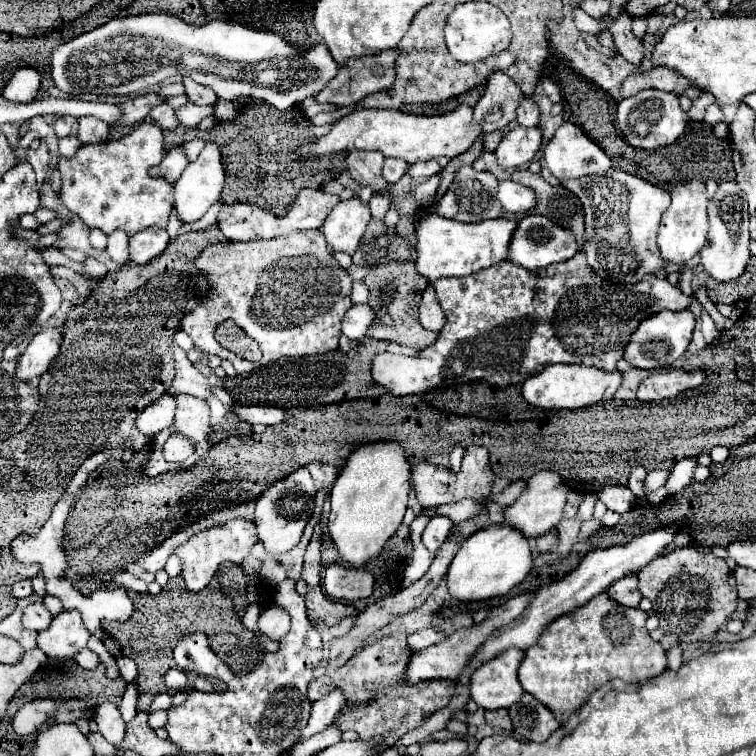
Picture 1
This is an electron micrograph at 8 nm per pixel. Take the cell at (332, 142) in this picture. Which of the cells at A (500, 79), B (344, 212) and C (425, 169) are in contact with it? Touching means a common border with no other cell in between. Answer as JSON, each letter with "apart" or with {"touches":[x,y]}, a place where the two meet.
{"A":{"touches":[474,120]},"B":"apart","C":{"touches":[422,160]}}

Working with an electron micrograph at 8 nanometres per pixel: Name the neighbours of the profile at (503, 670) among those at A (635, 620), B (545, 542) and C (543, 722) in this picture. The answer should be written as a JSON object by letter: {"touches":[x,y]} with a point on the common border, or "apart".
{"A":{"touches":[517,673]},"B":"apart","C":{"touches":[517,701]}}

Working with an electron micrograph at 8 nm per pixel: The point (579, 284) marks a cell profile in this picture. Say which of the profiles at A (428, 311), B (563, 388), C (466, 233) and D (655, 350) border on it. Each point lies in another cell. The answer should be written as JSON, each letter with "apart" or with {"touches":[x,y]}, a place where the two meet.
{"A":{"touches":[440,305]},"B":{"touches":[569,363]},"C":{"touches":[469,274]},"D":{"touches":[645,318]}}

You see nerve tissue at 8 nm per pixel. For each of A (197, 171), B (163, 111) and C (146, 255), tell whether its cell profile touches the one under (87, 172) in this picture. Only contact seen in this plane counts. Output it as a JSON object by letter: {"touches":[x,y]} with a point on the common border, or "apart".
{"A":{"touches":[173,196]},"B":{"touches":[158,126]},"C":{"touches":[147,228]}}

